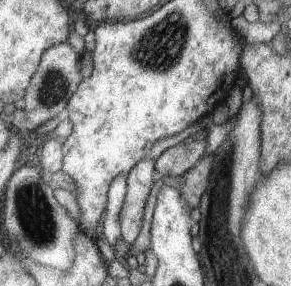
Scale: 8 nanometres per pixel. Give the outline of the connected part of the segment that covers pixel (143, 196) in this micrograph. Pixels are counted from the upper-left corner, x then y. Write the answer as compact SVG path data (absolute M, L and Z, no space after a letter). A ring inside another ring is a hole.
M144 158L127 178L127 194L118 213L122 239L134 246L144 224L144 208L158 176L156 161Z

